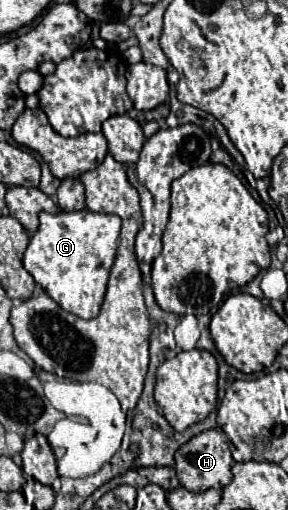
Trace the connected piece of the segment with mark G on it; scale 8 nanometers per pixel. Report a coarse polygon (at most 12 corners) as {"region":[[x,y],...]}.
{"region":[[41,213],[25,269],[61,309],[97,317],[121,219]]}

